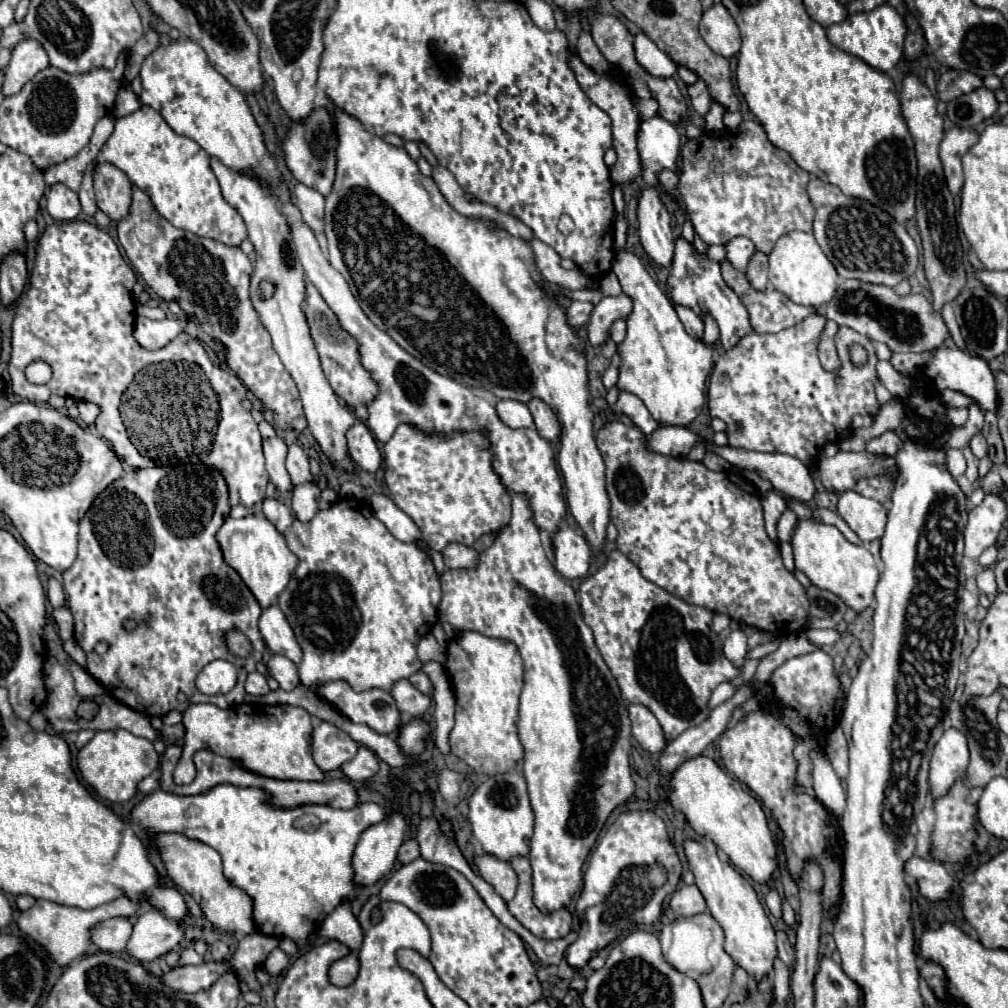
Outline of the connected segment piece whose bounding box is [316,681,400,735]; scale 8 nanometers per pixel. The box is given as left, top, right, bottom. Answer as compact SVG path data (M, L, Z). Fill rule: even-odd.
M328 681L316 693L344 713L350 721L368 725L376 733L392 733L400 725L400 713L390 693L382 689L354 691L346 681Z

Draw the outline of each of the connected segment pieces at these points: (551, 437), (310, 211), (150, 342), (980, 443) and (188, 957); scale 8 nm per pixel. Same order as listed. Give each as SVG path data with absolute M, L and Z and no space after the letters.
M538 397L528 401L528 409L534 417L538 433L548 441L556 441L560 435L560 427L558 427L558 419L556 419L554 411L544 401L540 401Z
M302 183L292 189L292 195L306 225L310 225L314 233L324 233L324 197Z
M136 317L134 323L134 339L144 349L160 349L168 345L180 331L184 331L184 323L178 319L152 321L146 317Z
M976 435L972 441L970 441L970 449L972 449L972 453L980 459L980 457L984 457L986 453L988 453L988 445L986 445L986 439L982 437L982 435Z
M183 948L180 955L180 965L198 965L198 963L204 962L204 957L199 955L193 948Z

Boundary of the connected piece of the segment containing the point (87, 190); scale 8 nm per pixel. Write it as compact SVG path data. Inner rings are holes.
M94 165L88 167L88 171L84 173L84 179L82 179L82 189L80 189L80 203L82 203L82 211L88 215L88 217L94 217L94 213L98 211L96 207L96 201L94 201L94 191L92 191L92 169Z

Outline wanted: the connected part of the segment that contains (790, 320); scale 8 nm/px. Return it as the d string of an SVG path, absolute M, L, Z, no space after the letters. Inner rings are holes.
M722 261L720 263L720 269L722 269L722 277L726 281L726 285L744 301L748 313L750 313L750 323L752 323L752 329L756 333L778 333L782 329L788 329L788 327L794 327L798 325L800 321L804 321L810 313L816 313L816 309L812 307L804 307L804 305L794 305L784 293L776 291L776 289L766 289L766 291L756 291L752 289L752 285L748 285L748 279L744 273L740 273L738 269L734 269L728 261Z

